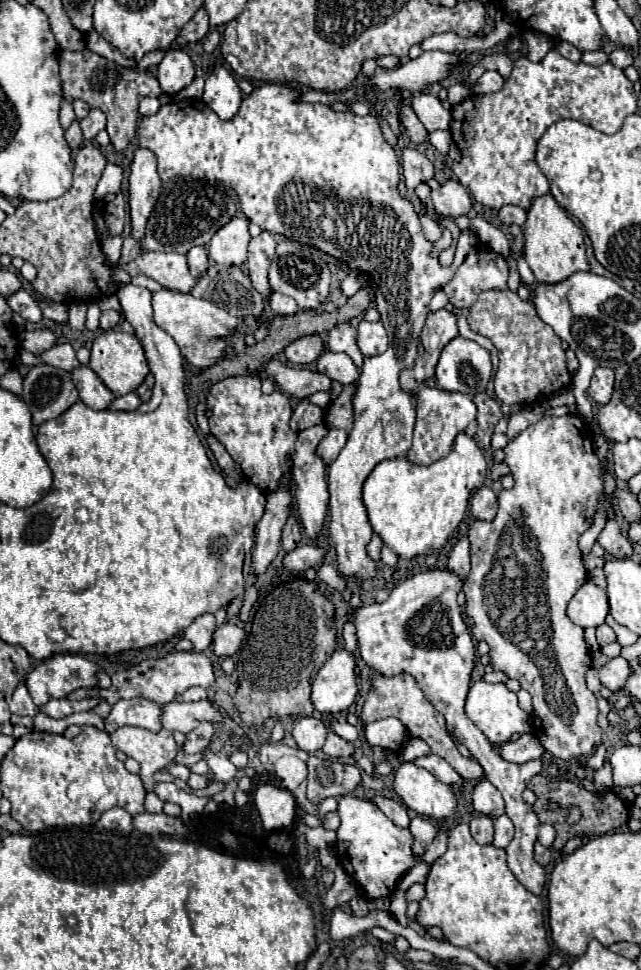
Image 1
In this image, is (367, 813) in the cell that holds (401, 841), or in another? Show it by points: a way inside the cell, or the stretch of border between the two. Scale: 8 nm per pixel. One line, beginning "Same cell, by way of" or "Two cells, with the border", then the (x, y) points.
Same cell, by way of (401, 838)

